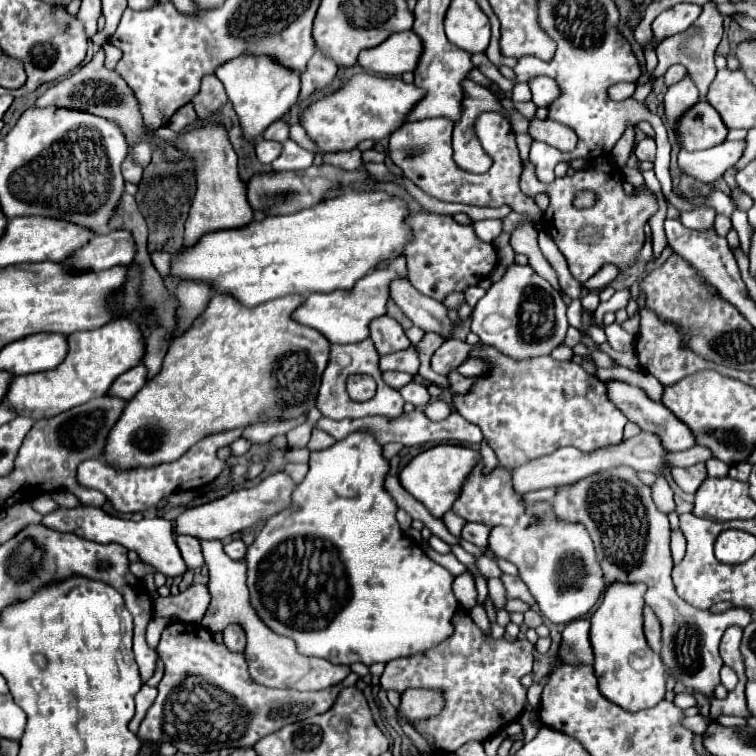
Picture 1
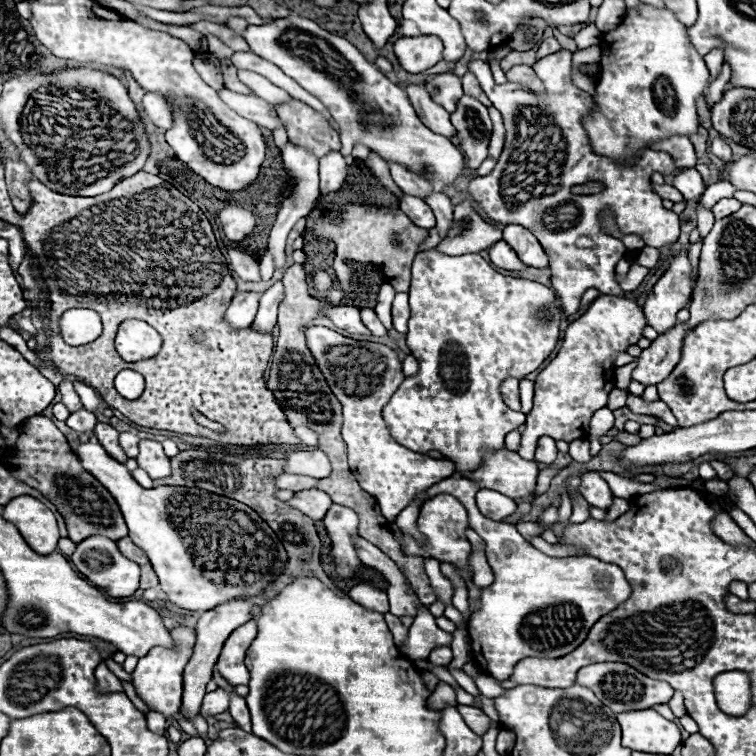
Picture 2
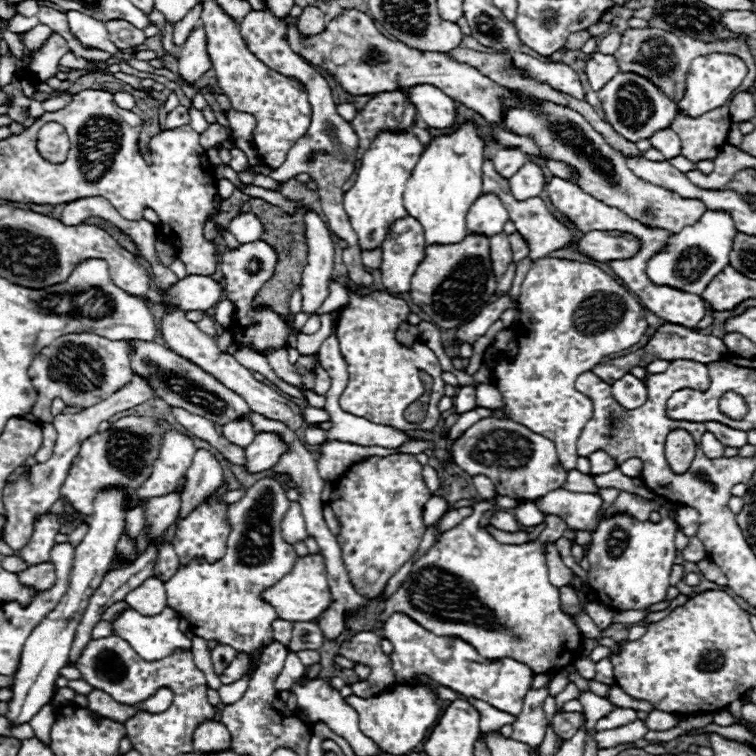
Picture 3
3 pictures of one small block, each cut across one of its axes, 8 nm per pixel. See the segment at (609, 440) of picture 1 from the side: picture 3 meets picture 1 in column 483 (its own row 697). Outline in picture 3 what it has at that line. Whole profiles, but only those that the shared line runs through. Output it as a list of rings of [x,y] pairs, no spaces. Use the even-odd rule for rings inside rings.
[[[410,684],[394,686],[386,694],[368,700],[348,696],[346,704],[358,712],[362,734],[366,734],[370,740],[374,740],[378,748],[390,754],[410,754],[414,746],[426,738],[428,730],[436,724],[442,712],[442,700],[434,700],[434,696],[424,686]]]

